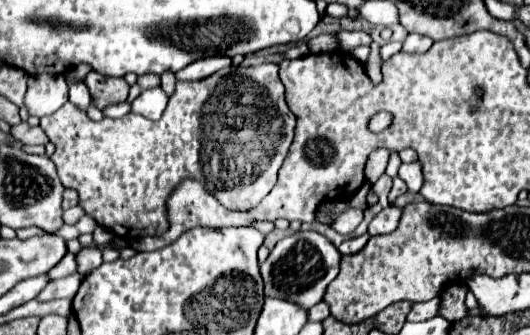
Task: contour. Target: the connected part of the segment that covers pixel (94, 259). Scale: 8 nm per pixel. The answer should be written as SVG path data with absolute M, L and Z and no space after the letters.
M90 246L90 248L84 248L78 252L78 272L82 276L92 272L100 264L102 264L102 250L98 246Z

